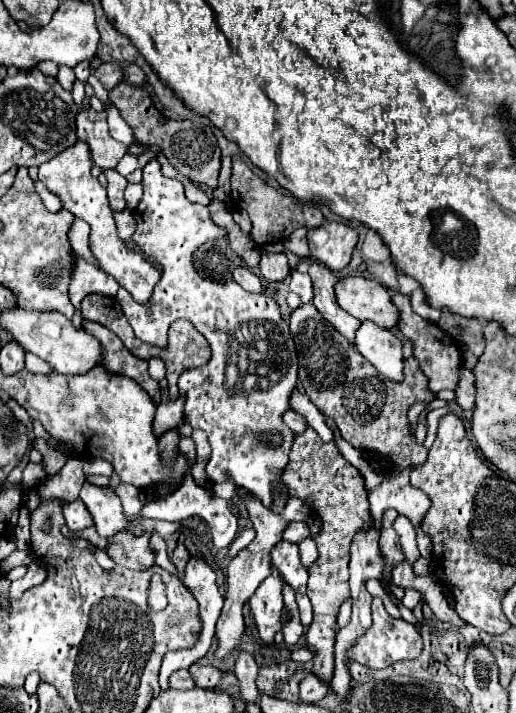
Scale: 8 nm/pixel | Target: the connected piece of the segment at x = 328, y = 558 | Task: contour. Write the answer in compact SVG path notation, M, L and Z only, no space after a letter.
M306 425L304 433L294 433L294 441L289 453L289 462L284 469L282 481L290 496L304 499L308 503L312 517L320 519L318 535L312 535L318 547L318 559L308 567L308 597L314 609L314 621L306 631L306 643L314 651L312 673L320 679L330 681L334 669L334 637L336 637L336 617L344 601L350 599L348 591L348 561L352 535L356 531L368 531L372 527L368 491L364 487L364 477L350 465L338 451L334 443L324 443L318 433Z

